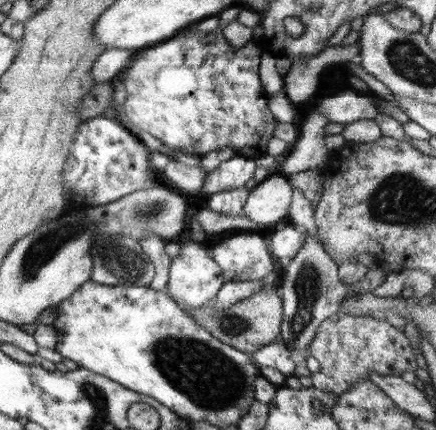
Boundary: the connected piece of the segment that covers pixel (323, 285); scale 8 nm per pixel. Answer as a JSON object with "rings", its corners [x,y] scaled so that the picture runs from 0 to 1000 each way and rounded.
{"rings":[[[697,535],[697,551],[697,570],[683,581],[661,623],[647,628],[649,644],[633,674],[644,691],[649,714],[640,786],[670,814],[667,823],[683,849],[709,828],[706,800],[718,791],[729,758],[755,735],[782,721],[780,707],[798,679],[858,679],[883,656],[888,640],[878,623],[865,619],[846,626],[814,663],[789,660],[775,644],[778,614],[743,584],[739,567],[702,535]]]}

